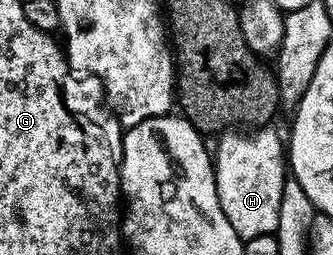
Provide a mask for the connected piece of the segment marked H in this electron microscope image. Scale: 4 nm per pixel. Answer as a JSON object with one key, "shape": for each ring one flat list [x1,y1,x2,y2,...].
{"shape":[[269,124,251,132,224,132,219,135,216,150,214,146,214,165,216,168,216,187,218,200,226,220,230,220,230,228,239,238,250,239,263,234,275,234,280,219,282,204,282,188,286,181,286,146,282,134]]}

